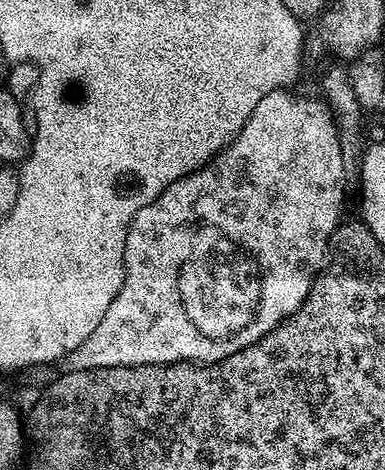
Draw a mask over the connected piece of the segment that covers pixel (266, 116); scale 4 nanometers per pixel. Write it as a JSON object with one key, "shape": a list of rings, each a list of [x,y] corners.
{"shape":[[[284,89],[265,93],[261,101],[257,101],[257,109],[245,121],[241,133],[224,151],[204,165],[192,175],[173,181],[158,195],[153,202],[144,203],[139,212],[131,219],[125,237],[123,250],[123,284],[117,297],[105,309],[105,317],[101,317],[101,325],[85,337],[85,341],[63,356],[61,367],[69,373],[81,373],[89,369],[105,369],[106,367],[136,367],[150,363],[197,363],[206,365],[216,363],[249,345],[253,345],[265,333],[269,333],[277,324],[288,319],[293,312],[307,300],[307,294],[315,284],[315,276],[319,274],[329,255],[335,230],[339,228],[343,211],[343,170],[341,169],[341,141],[339,130],[335,128],[335,116],[322,98],[306,99],[303,95],[294,95],[294,90]]]}

